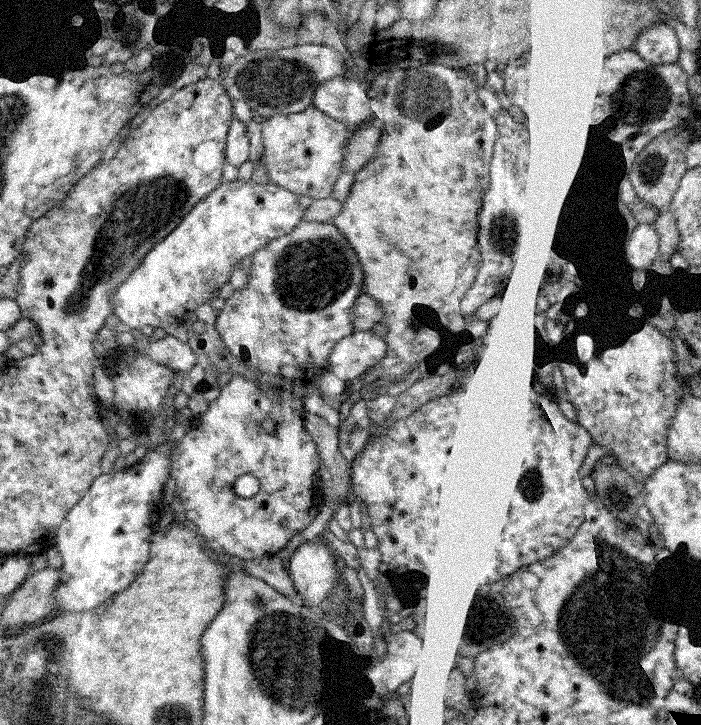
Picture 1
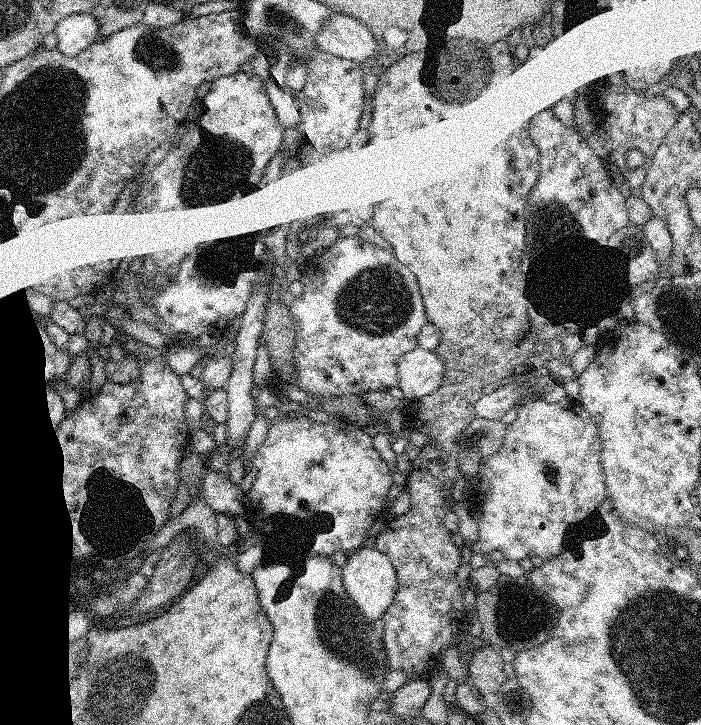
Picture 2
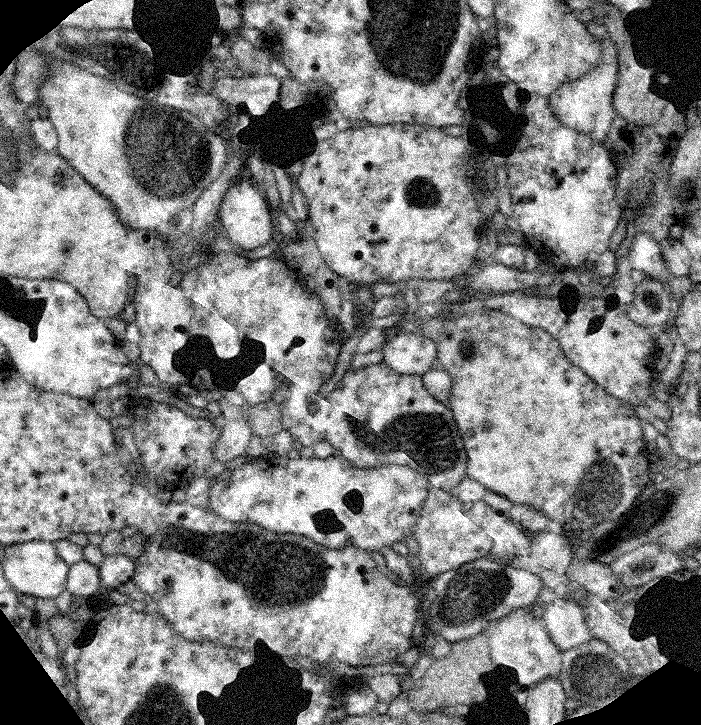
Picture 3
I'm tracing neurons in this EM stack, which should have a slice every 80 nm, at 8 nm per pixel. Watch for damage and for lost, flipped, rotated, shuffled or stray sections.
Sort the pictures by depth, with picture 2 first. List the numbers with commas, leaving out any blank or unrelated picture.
2, 1, 3

